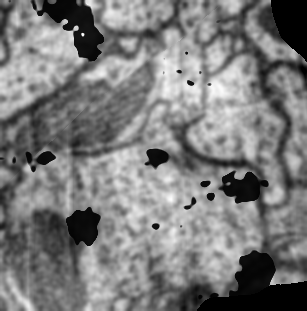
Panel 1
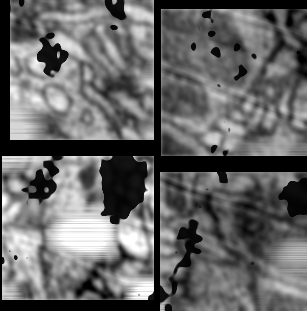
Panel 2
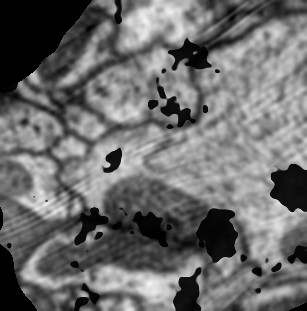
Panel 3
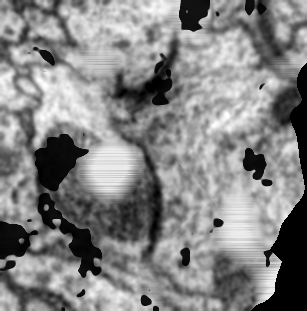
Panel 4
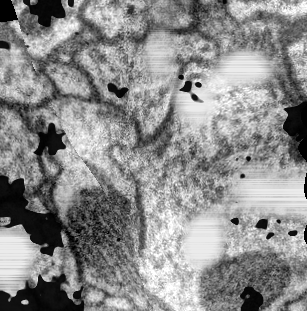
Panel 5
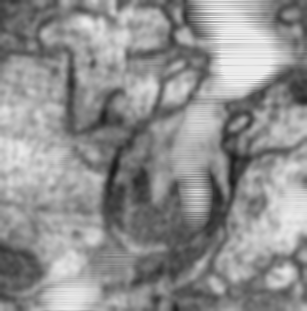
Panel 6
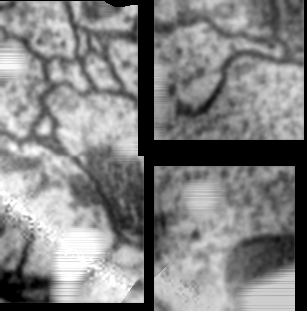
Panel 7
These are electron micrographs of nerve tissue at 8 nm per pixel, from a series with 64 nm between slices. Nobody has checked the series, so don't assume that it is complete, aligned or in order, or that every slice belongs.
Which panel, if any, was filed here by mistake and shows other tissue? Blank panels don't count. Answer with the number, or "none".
2

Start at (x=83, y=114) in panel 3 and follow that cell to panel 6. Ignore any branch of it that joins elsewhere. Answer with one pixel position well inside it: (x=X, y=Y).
(x=174, y=91)

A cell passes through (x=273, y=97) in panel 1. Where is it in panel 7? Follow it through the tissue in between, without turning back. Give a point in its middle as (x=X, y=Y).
(x=232, y=8)

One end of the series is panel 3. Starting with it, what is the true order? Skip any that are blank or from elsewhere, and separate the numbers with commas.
3, 7, 1, 5, 4, 6

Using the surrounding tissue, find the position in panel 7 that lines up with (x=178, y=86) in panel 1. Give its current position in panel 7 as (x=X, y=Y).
(x=132, y=128)

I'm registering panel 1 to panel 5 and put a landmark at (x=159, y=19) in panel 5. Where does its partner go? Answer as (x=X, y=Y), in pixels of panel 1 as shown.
(x=288, y=129)

